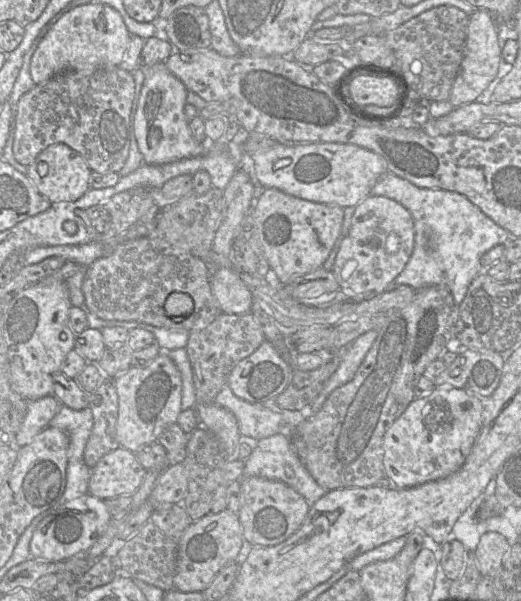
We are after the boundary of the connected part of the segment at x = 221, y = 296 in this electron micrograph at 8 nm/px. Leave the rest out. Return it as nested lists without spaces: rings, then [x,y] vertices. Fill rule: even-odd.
[[[234,268],[213,271],[212,293],[221,313],[244,314],[251,310],[252,294]]]

